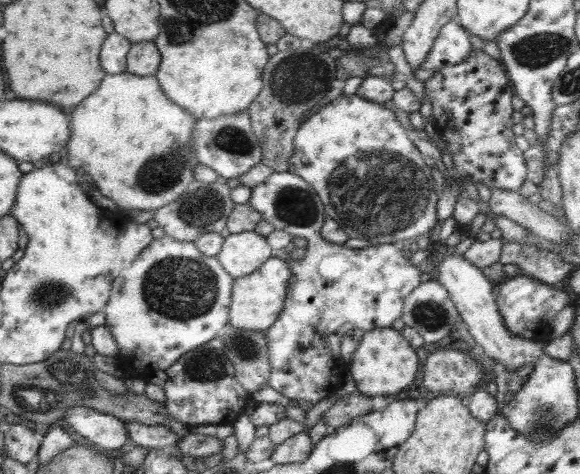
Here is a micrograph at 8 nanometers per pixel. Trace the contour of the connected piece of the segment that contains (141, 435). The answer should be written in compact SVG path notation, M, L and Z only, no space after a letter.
M125 422L125 428L127 428L128 441L148 450L176 445L180 438L168 427L161 425L147 426L136 422Z

